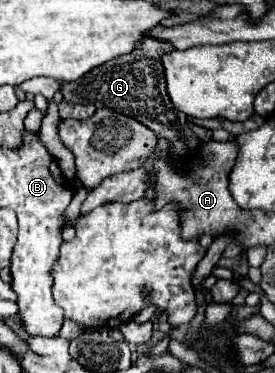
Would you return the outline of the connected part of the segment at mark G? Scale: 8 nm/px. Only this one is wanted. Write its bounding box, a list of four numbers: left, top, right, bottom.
[20,39,198,157]

